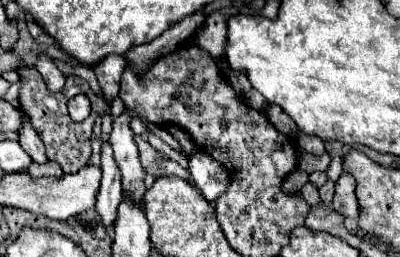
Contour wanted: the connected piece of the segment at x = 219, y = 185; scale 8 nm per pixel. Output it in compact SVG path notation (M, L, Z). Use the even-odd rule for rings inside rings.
M198 150L196 154L192 154L188 170L192 174L196 188L204 194L204 198L210 204L214 204L216 198L220 198L220 194L228 190L228 182L230 182L228 170L220 162L216 162L208 152Z

